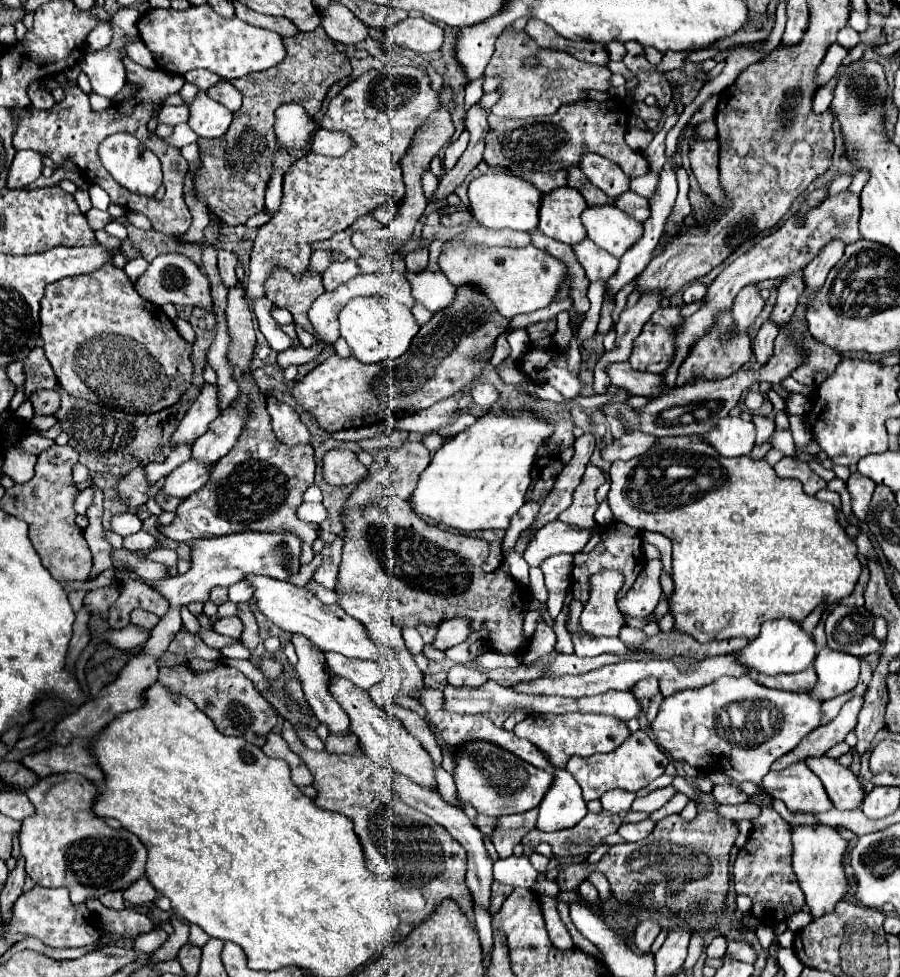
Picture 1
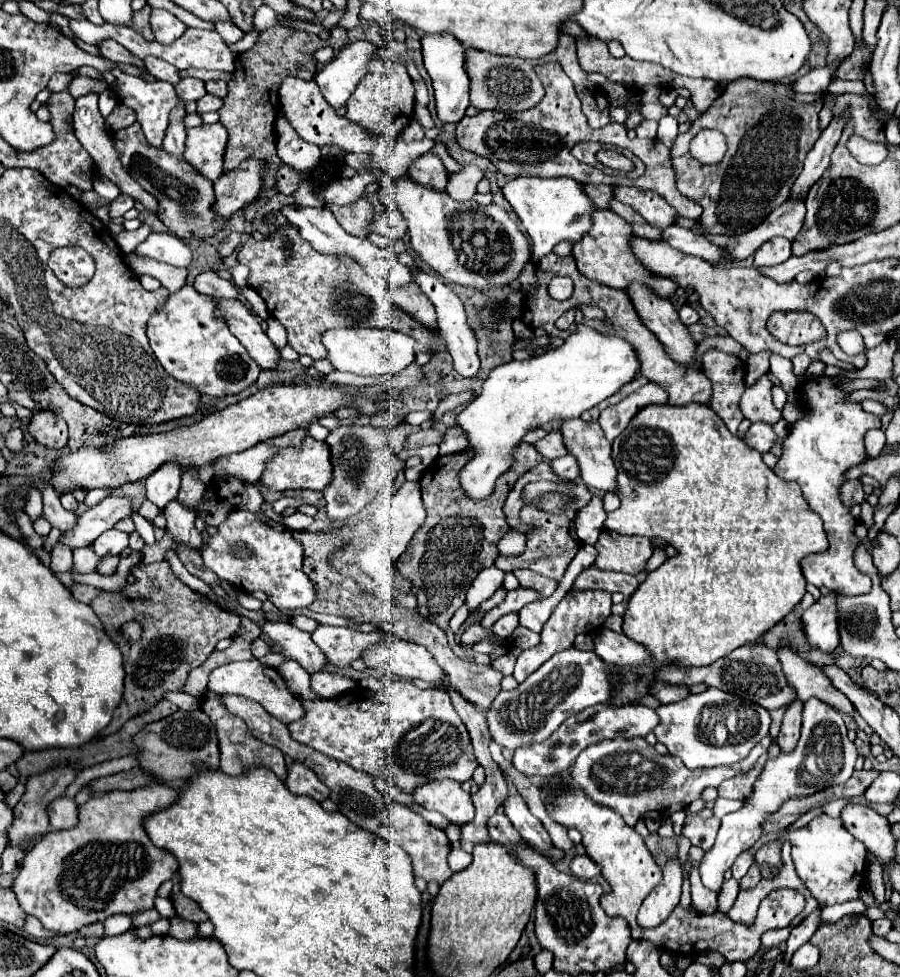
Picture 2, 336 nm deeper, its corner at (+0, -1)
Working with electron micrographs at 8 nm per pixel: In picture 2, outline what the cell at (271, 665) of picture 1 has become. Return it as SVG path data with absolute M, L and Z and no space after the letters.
M317 671L311 675L311 689L319 699L333 699L333 697L353 689L355 685L357 683L353 679L325 673L325 671Z

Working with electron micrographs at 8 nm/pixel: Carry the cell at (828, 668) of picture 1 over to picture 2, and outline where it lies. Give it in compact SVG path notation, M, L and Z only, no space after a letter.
M811 697L803 703L803 727L801 727L801 739L789 755L779 755L777 759L769 759L765 763L765 769L761 773L761 779L753 785L753 795L745 801L741 811L729 813L721 821L721 829L717 835L715 845L705 851L703 861L699 865L701 881L709 891L719 891L725 879L725 871L733 865L733 861L753 847L761 839L761 823L781 807L785 799L799 797L799 795L811 795L825 787L833 787L837 783L845 783L853 775L857 761L857 749L847 739L847 727L843 717L823 703L817 697Z

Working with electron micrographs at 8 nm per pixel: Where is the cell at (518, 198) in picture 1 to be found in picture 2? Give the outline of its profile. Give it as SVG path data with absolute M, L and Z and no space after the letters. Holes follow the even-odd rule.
M515 177L509 183L501 187L503 197L509 201L517 217L521 219L527 235L533 241L533 261L539 261L559 241L579 241L585 231L589 231L589 215L595 209L595 205L587 199L583 193L583 187L569 179L569 177L557 177L557 179L541 179L541 177ZM575 217L585 219L585 227L573 227Z

